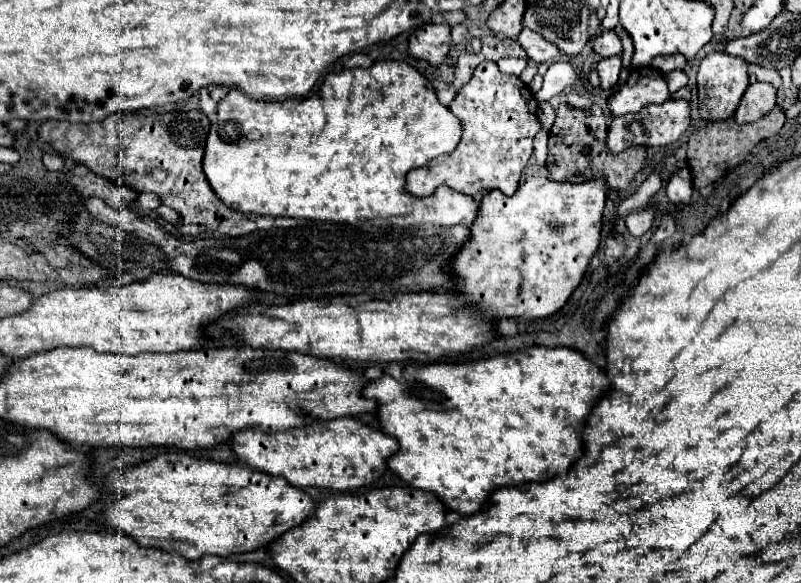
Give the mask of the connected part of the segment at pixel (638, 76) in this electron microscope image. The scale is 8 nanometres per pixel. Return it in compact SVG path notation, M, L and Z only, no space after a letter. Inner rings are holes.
M633 69L625 87L613 93L607 99L607 105L615 117L621 117L627 113L637 113L649 103L663 103L667 99L671 99L671 93L665 79L657 71L649 73Z

